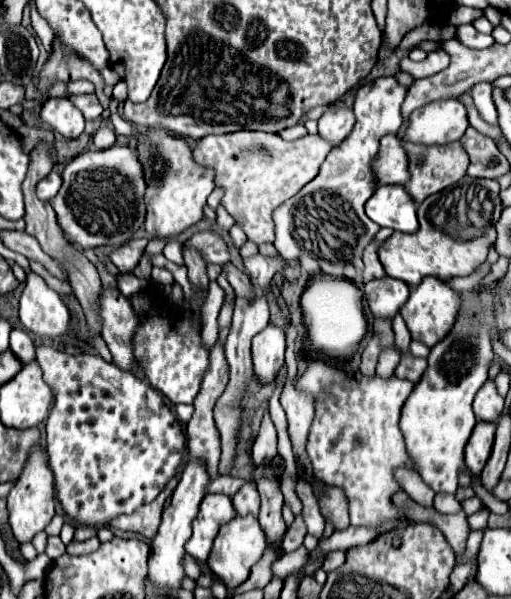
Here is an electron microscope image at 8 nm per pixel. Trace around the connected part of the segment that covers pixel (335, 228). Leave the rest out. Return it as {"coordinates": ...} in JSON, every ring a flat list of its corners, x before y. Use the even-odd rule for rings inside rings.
{"coordinates":[[394,76,376,78,374,82,366,82,358,88,354,96,356,124,348,140,332,148,320,168,320,174,274,212,274,246,286,260,296,260,302,252,298,234,320,234,320,244,324,244,326,258,334,258,336,252,342,250,342,256,338,254,338,258,342,258,342,268,348,264,352,264,354,268,362,268,362,252,380,230,380,226,364,214,364,204,376,188,370,162,378,154,380,138,386,134,394,134,394,130,402,126,400,106,404,98,406,86,398,84]]}

